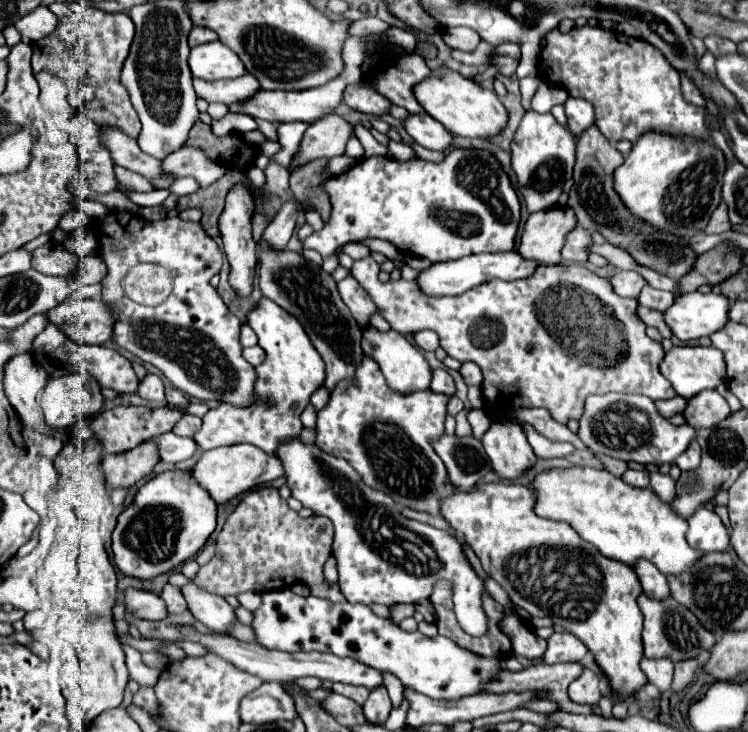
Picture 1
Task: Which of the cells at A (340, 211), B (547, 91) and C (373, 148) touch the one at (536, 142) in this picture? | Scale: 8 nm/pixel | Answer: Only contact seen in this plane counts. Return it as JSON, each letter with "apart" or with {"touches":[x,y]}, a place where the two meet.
{"A":{"touches":[516,192]},"B":{"touches":[539,111]},"C":"apart"}

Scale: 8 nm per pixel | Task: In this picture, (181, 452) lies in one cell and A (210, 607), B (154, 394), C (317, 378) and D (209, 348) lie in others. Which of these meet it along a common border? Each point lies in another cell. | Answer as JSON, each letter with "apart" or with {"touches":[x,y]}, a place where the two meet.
{"A":"apart","B":"apart","C":{"touches":[197,444]},"D":"apart"}

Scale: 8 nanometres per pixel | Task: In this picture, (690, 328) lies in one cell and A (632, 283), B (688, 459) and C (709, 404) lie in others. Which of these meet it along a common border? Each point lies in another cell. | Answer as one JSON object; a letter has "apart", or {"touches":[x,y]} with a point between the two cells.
{"A":"apart","B":"apart","C":"apart"}

